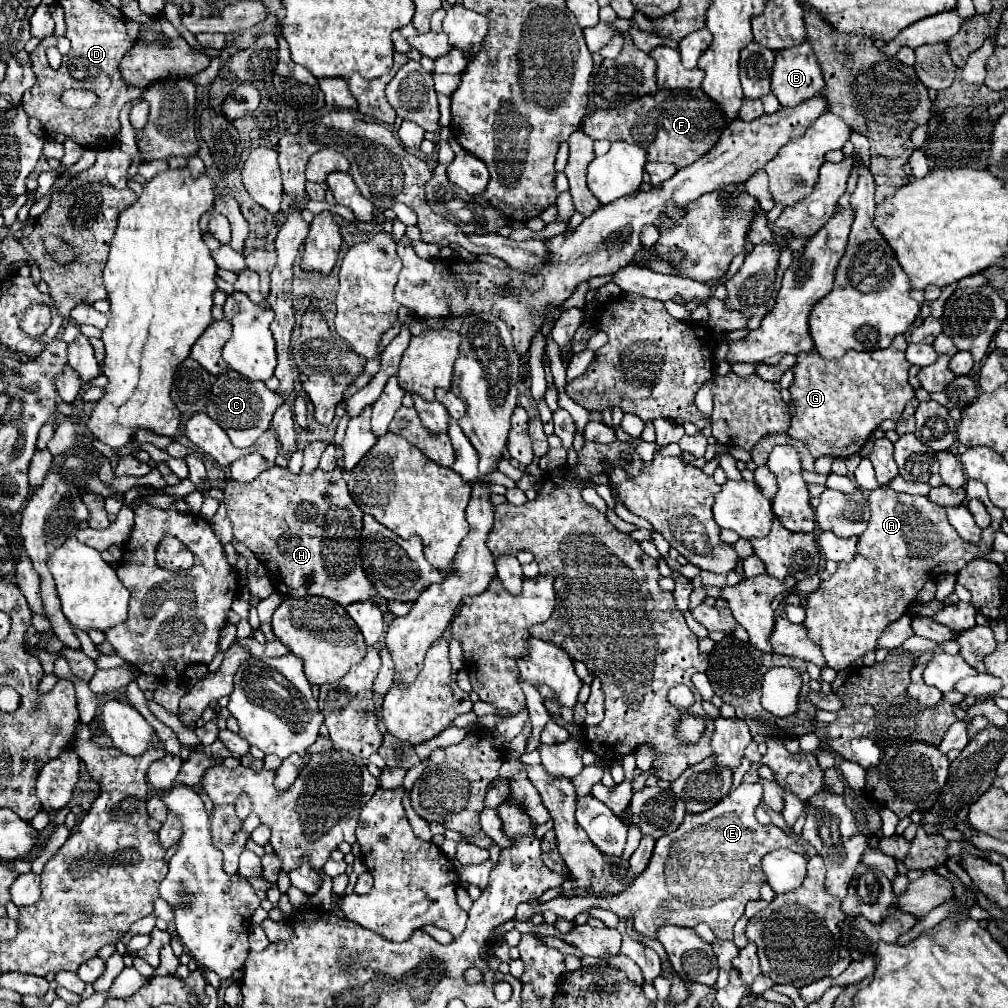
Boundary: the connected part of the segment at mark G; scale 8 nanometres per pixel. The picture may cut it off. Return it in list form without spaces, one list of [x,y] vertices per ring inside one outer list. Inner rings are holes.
[[[897,336],[885,350],[847,350],[843,358],[835,360],[825,360],[815,350],[801,352],[793,366],[795,380],[789,386],[795,410],[787,434],[793,440],[801,440],[813,458],[823,454],[833,458],[859,454],[871,432],[887,418],[897,422],[905,404],[915,396],[907,382],[911,364],[905,358],[905,348],[907,340]]]

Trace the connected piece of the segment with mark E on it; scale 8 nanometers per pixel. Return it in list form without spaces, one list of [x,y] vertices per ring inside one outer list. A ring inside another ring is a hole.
[[[739,784],[735,790],[717,804],[717,808],[709,808],[709,812],[687,814],[683,824],[657,840],[653,858],[641,876],[633,880],[633,884],[621,892],[617,898],[597,898],[597,896],[571,896],[571,898],[555,898],[547,904],[535,904],[535,914],[543,914],[545,910],[555,910],[561,918],[573,920],[577,914],[587,912],[593,906],[613,910],[617,916],[629,918],[633,916],[633,926],[641,934],[655,938],[657,926],[675,924],[675,926],[697,926],[699,922],[709,924],[717,938],[731,940],[733,926],[743,916],[747,900],[757,900],[759,884],[765,882],[761,872],[761,856],[765,852],[787,848],[798,854],[805,854],[803,847],[794,840],[789,840],[785,832],[781,832],[775,824],[759,824],[755,820],[755,808],[761,804],[763,784]],[[669,868],[673,872],[693,872],[689,880],[701,880],[701,900],[705,904],[681,904],[673,892],[669,892]]]

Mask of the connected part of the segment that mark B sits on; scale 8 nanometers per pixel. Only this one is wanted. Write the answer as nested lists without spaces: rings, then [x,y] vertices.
[[[809,40],[775,54],[771,92],[777,96],[781,106],[797,106],[803,100],[817,96],[823,88],[825,80],[821,64]]]

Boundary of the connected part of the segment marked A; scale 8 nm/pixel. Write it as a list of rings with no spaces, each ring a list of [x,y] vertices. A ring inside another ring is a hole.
[[[883,486],[871,490],[867,502],[871,508],[871,518],[867,530],[859,536],[859,544],[857,544],[859,556],[855,556],[851,562],[839,562],[837,572],[829,580],[823,580],[819,588],[809,594],[805,606],[807,616],[803,626],[807,628],[807,636],[817,646],[821,646],[825,662],[835,670],[845,670],[865,652],[875,650],[879,634],[891,622],[899,620],[907,612],[907,608],[915,600],[915,594],[923,588],[925,582],[935,580],[945,572],[957,574],[967,562],[977,558],[981,552],[991,552],[991,542],[993,542],[993,528],[983,530],[983,538],[979,546],[961,540],[959,534],[947,522],[945,508],[929,502],[925,496],[901,494]]]

